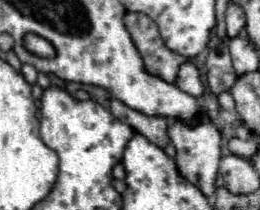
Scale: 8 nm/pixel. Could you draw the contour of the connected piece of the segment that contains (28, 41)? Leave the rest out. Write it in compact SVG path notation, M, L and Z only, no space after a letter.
M28 34L28 36L24 38L24 46L26 46L30 52L38 54L38 56L52 56L52 54L54 54L52 44L50 44L48 40L40 38L40 36L34 36L34 34Z

